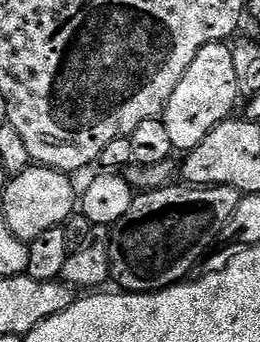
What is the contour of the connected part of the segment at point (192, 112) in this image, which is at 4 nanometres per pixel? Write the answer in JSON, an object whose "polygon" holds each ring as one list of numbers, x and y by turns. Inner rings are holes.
{"polygon":[[219,41,202,47,202,51,194,55,194,63,190,63,186,75,182,75,182,83,174,87,174,95,170,95,170,103,166,103,162,114,173,150,187,151,198,147,218,123,233,116,232,108,240,100,232,45]]}

